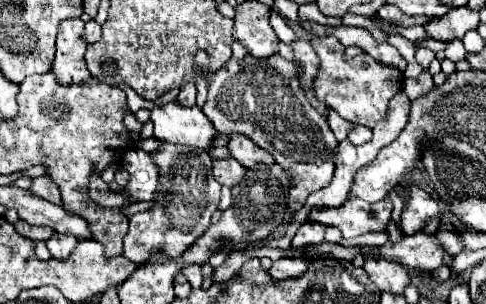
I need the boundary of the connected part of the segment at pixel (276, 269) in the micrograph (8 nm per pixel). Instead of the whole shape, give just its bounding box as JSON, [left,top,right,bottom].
[270,258,308,280]

